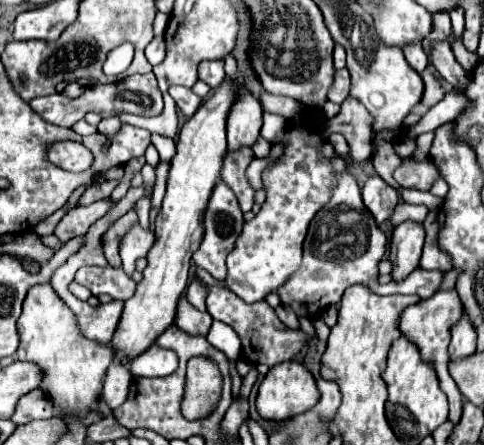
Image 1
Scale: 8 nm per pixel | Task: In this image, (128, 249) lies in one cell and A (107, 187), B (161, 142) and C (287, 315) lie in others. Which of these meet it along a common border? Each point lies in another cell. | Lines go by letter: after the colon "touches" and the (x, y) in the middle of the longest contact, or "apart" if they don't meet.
A: apart
B: apart
C: apart

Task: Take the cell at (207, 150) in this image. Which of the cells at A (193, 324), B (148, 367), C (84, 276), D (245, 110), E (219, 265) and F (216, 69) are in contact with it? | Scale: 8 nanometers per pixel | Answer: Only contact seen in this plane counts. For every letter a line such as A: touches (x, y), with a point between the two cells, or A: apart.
A: touches (176, 308)
B: touches (143, 351)
C: touches (132, 294)
D: touches (227, 117)
E: touches (203, 221)
F: touches (219, 85)

